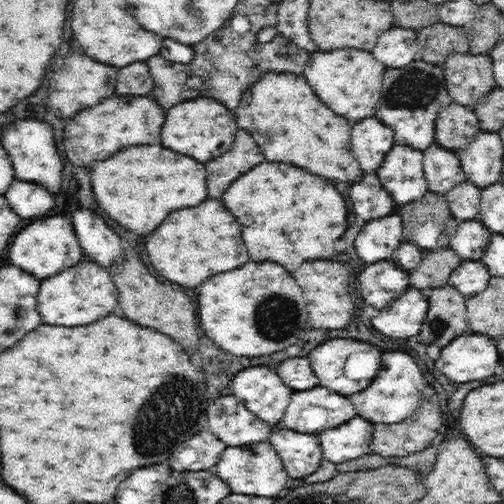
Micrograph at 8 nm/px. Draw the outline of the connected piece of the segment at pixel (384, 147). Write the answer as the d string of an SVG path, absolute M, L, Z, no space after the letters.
M366 118L352 128L352 152L364 172L376 170L394 144L394 132L377 118Z

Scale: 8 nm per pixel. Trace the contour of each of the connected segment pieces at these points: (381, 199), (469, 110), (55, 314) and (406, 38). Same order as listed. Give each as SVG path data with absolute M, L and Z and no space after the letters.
M374 172L364 174L364 178L350 188L350 198L354 202L356 216L366 222L388 216L394 210L394 199Z
M457 103L444 108L435 120L435 142L452 151L468 146L480 131L473 107Z
M80 262L78 266L68 268L52 278L42 280L38 294L38 312L42 322L46 324L62 324L62 326L84 326L90 324L116 308L118 290L112 282L112 276L106 268L96 262Z
M391 28L378 38L378 44L374 48L374 58L386 67L400 68L407 66L415 59L416 33L413 28Z

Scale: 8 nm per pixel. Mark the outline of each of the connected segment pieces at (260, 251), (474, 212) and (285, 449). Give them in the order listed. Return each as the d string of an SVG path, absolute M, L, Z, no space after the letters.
M262 162L262 164L254 166L254 170L250 170L248 174L244 174L242 178L238 178L230 184L226 194L222 196L222 202L242 224L242 238L248 246L250 260L256 260L256 262L272 260L272 262L282 264L288 272L298 270L300 264L306 260L332 258L336 240L348 228L348 224L346 224L348 212L346 212L344 200L342 200L340 192L334 188L334 184L308 170L288 166L282 162Z
M464 181L445 194L452 216L460 223L476 219L481 205L481 188L472 181Z
M280 425L272 431L268 439L276 448L292 482L318 470L323 459L318 436L300 434Z

